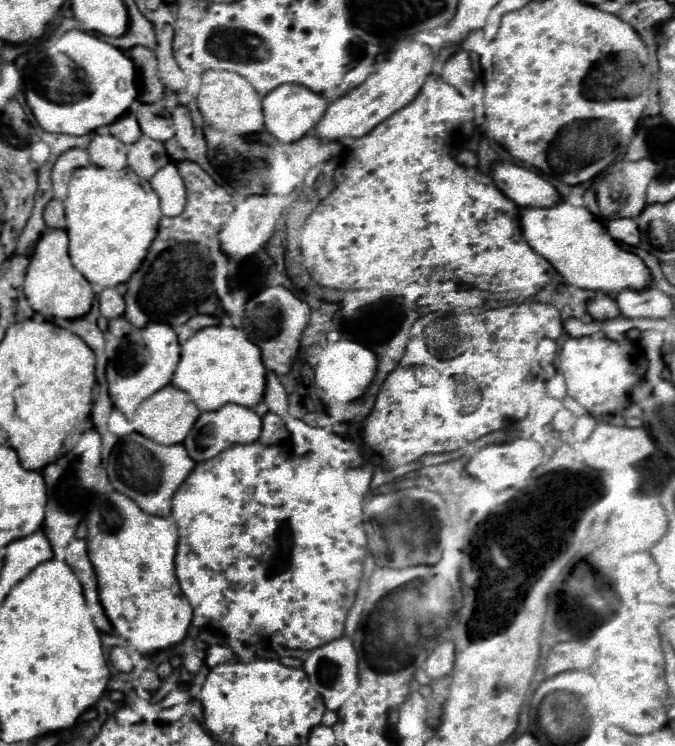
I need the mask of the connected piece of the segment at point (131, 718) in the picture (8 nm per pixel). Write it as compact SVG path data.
M121 704L121 706L115 710L113 716L117 718L119 724L133 724L133 722L139 722L139 720L141 720L141 716L139 716L129 704Z

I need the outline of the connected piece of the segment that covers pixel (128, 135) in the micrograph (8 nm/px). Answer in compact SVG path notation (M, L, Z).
M125 112L125 116L121 116L121 120L113 120L113 124L109 124L109 134L113 134L115 138L119 138L125 144L135 142L141 136L137 118L133 112Z

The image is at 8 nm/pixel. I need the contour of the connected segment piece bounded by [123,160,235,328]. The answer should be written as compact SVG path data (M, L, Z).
M181 160L175 164L187 188L187 204L183 214L175 218L161 218L155 240L151 242L143 262L127 280L125 292L125 318L133 326L143 326L149 320L163 320L175 324L187 322L197 306L213 294L215 260L229 258L221 252L221 240L217 240L225 220L235 208L235 200L217 186L211 176L193 160Z

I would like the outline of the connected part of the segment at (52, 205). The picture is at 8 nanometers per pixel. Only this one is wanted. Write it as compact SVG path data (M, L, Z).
M51 198L45 206L45 212L43 212L43 218L45 218L47 226L63 226L61 212L63 212L63 204L57 198Z

